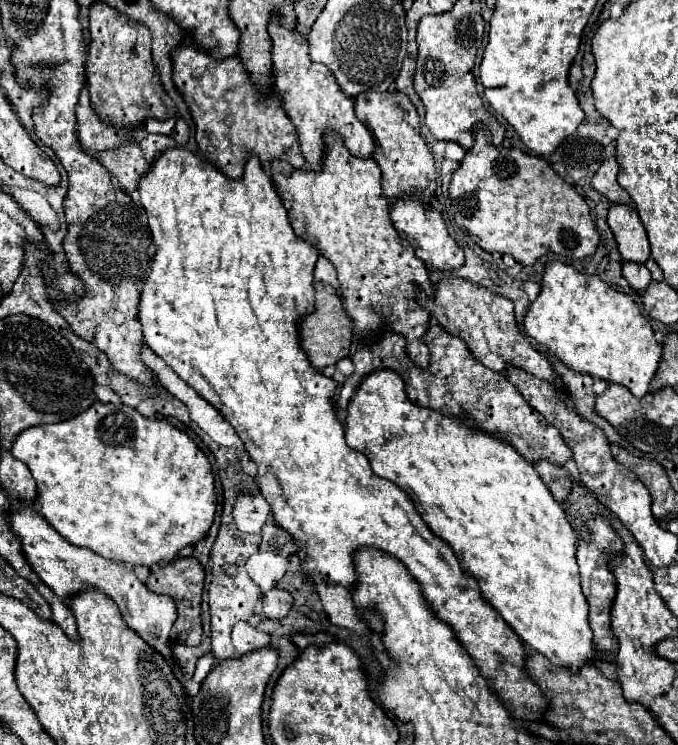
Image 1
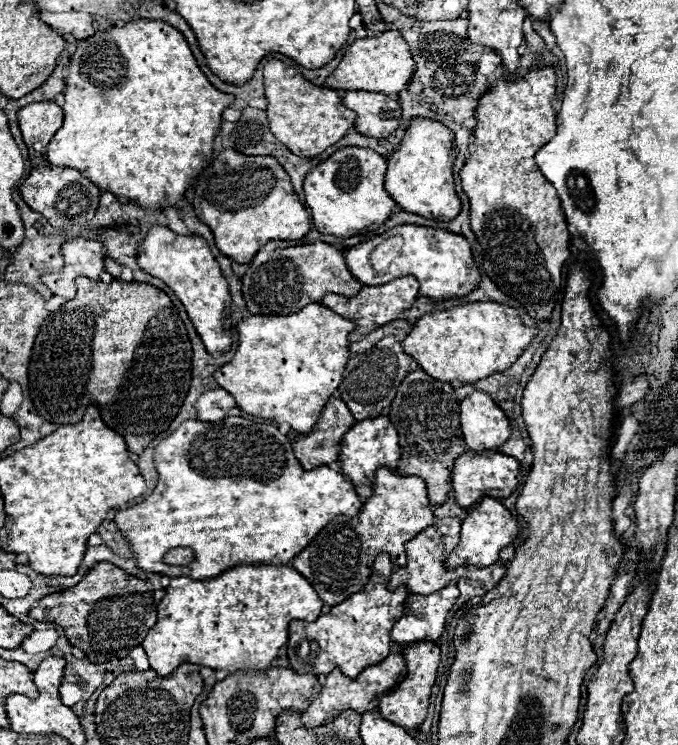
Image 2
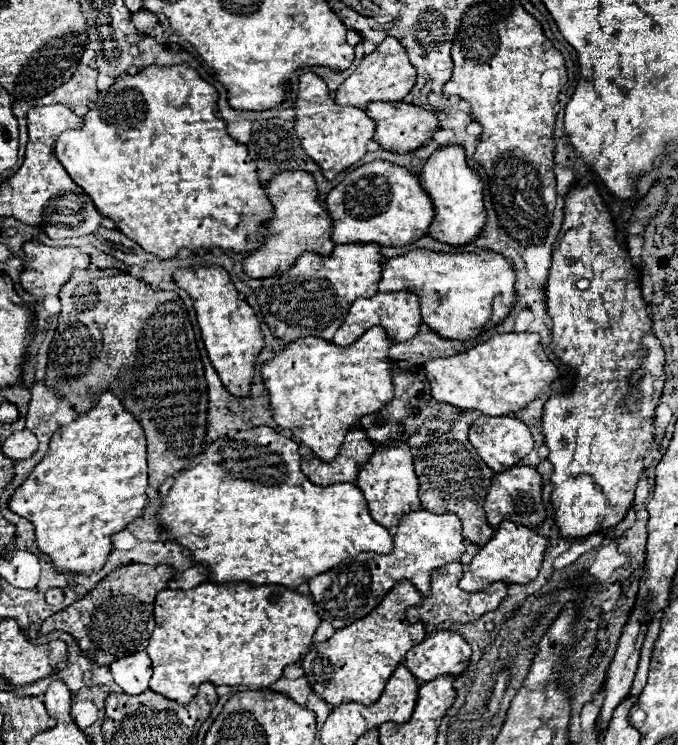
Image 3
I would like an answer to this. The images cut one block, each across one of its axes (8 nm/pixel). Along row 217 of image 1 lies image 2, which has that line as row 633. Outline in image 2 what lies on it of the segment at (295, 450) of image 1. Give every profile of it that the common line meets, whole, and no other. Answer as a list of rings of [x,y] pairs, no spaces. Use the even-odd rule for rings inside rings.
[[[240,564],[240,566],[234,566],[214,578],[208,578],[208,580],[192,580],[188,576],[178,576],[178,578],[172,578],[170,584],[166,586],[166,594],[164,598],[160,600],[158,604],[158,622],[154,624],[154,628],[148,632],[148,636],[144,638],[142,646],[150,658],[150,668],[158,672],[158,676],[166,676],[170,672],[174,672],[174,668],[178,668],[180,664],[198,664],[198,666],[206,666],[206,668],[214,668],[214,670],[224,670],[224,672],[236,672],[236,670],[264,670],[272,664],[272,660],[276,658],[280,646],[286,644],[288,640],[288,622],[290,620],[316,620],[318,616],[322,614],[322,600],[318,598],[316,590],[308,584],[308,580],[304,580],[304,576],[300,576],[300,572],[296,572],[294,568],[290,566],[272,566],[272,564]]]

